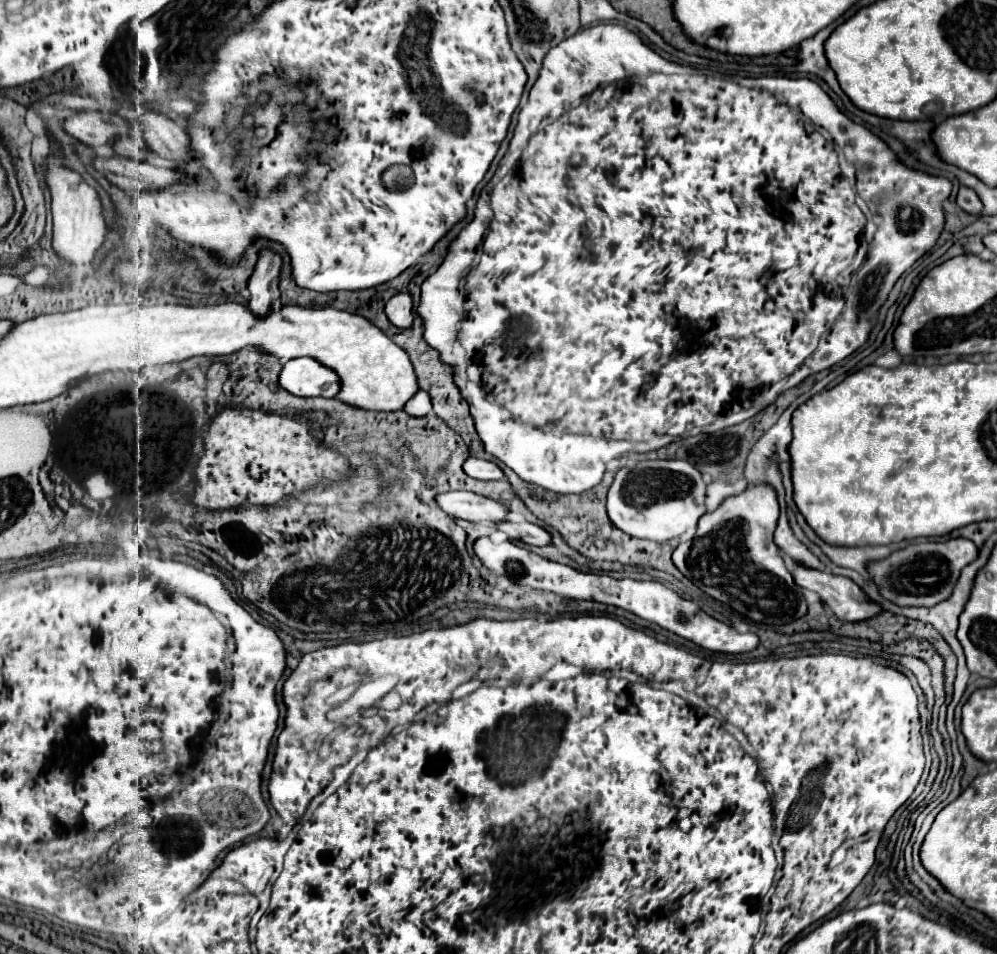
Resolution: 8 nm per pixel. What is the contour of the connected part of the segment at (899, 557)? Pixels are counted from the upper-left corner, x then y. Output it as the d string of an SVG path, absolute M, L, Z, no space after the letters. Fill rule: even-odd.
M954 538L946 542L922 542L922 544L910 544L904 550L894 552L886 560L872 562L870 574L874 576L874 582L880 586L880 592L884 598L892 600L898 606L934 606L942 600L946 600L954 584L960 576L960 570L974 562L978 556L978 548L972 540L966 538Z

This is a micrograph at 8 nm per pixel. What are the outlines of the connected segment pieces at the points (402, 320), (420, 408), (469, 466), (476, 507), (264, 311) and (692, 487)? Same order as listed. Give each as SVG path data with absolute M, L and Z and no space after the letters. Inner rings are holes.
M406 292L392 296L386 304L386 316L396 328L410 328L412 326L412 298Z
M418 390L410 402L406 404L404 412L408 412L410 416L414 418L422 418L422 416L428 416L428 412L432 410L432 404L430 404L430 396L424 392L424 390Z
M468 458L464 462L464 472L476 480L502 480L504 478L502 470L494 462L480 460L480 458Z
M444 492L436 496L436 504L448 516L470 522L502 522L508 514L500 502L474 492Z
M270 250L260 252L260 260L254 268L254 274L248 280L250 302L248 308L254 316L270 316L274 302L280 298L278 276L280 276L282 260Z
M646 460L638 462L634 468L622 468L610 490L608 490L608 518L616 528L622 532L646 538L654 542L666 542L666 540L692 541L696 534L698 520L704 514L704 488L700 472L686 460Z

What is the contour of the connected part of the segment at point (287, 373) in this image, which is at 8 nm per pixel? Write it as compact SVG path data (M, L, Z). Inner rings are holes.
M314 358L288 360L280 372L280 386L294 396L334 398L340 390L338 376Z

